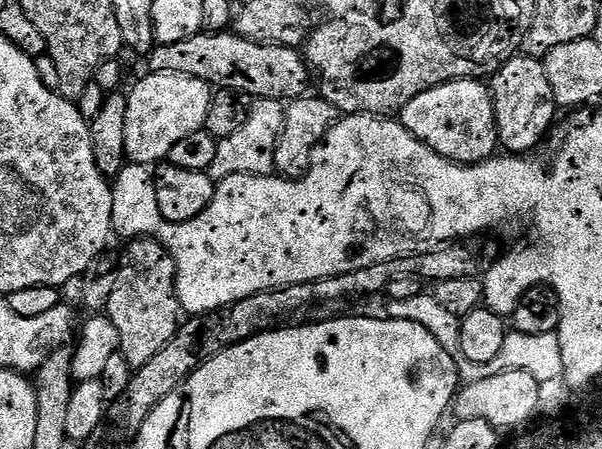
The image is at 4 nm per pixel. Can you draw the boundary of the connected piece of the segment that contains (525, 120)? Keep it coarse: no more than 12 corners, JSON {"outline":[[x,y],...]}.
{"outline":[[542,59],[490,77],[499,148],[526,156],[555,124]]}

